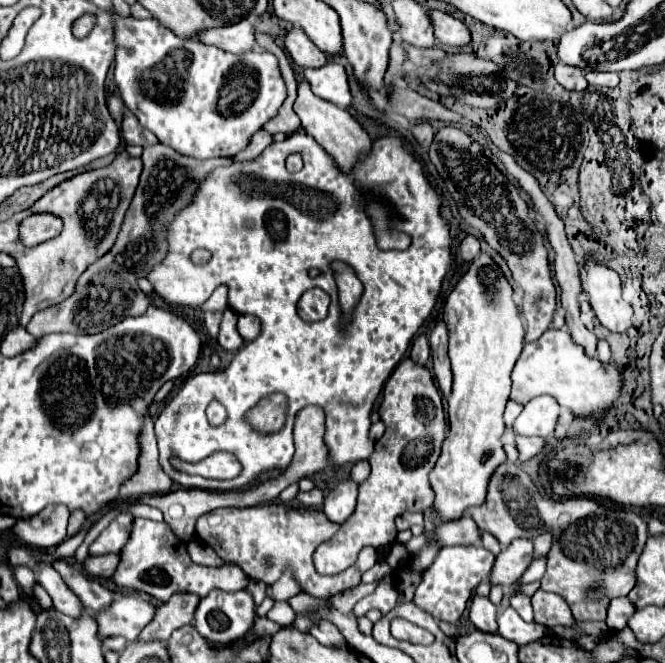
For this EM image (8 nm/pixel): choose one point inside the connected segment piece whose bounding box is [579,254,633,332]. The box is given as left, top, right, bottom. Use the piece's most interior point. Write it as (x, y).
(602, 284)

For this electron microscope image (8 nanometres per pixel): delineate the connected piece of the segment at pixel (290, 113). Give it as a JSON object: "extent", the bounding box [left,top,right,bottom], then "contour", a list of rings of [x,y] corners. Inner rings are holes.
{"extent":[265,96,301,134],"contour":[[[287,96],[287,100],[283,102],[279,114],[265,124],[265,130],[269,130],[271,134],[277,134],[277,132],[293,134],[293,132],[301,130],[301,122],[299,122],[299,116],[293,110],[293,102],[295,102],[295,98]]]}

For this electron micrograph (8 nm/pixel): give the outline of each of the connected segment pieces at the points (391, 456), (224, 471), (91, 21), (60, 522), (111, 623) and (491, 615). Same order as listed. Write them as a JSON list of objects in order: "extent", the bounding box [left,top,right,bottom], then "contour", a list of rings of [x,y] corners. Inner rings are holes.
[{"extent":[315,358,447,574],"contour":[[[403,358],[383,388],[383,402],[379,406],[379,414],[385,424],[385,434],[375,442],[375,452],[369,458],[371,474],[365,482],[359,484],[357,506],[351,518],[333,534],[333,538],[323,542],[315,550],[315,568],[319,574],[339,574],[347,570],[355,562],[355,556],[359,554],[359,550],[365,546],[381,548],[381,546],[393,544],[397,538],[395,518],[401,516],[403,512],[425,512],[433,504],[429,472],[433,470],[441,454],[441,444],[447,436],[447,420],[445,420],[443,404],[441,404],[441,392],[433,382],[431,372],[425,366],[417,366],[411,358]]]},{"extent":[187,452,243,480],"contour":[[[213,452],[205,460],[187,466],[189,474],[199,474],[205,478],[215,478],[215,480],[235,478],[241,474],[241,470],[243,470],[241,462],[231,452]]]},{"extent":[73,14,95,38],"contour":[[[83,14],[81,18],[77,18],[75,22],[73,22],[73,36],[75,38],[85,38],[91,30],[93,30],[93,26],[95,26],[95,16],[93,14]]]},{"extent":[11,506,69,548],"contour":[[[47,506],[31,518],[19,518],[11,532],[33,548],[53,548],[67,536],[69,510],[65,506]]]},{"extent":[95,594,155,638],"contour":[[[119,594],[115,602],[107,610],[103,610],[103,614],[95,616],[99,626],[99,638],[137,638],[141,630],[153,620],[153,614],[155,604],[149,602],[145,596]]]},{"extent":[469,596,497,632],"contour":[[[475,596],[469,608],[469,618],[481,632],[497,632],[497,608],[489,598]]]}]

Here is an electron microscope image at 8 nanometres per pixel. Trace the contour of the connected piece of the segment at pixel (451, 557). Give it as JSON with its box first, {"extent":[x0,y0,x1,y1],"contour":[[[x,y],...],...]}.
{"extent":[413,546,495,624],"contour":[[[449,546],[449,548],[441,548],[437,558],[433,560],[433,564],[425,570],[423,582],[415,590],[413,602],[421,610],[429,612],[435,620],[455,624],[461,618],[473,590],[479,586],[479,582],[489,578],[493,562],[495,562],[495,556],[489,550],[485,550],[483,546]]]}

